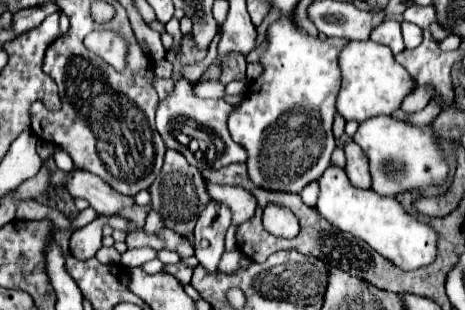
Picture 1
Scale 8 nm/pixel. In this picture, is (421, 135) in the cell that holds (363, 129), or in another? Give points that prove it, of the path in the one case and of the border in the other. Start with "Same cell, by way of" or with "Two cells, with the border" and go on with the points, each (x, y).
Same cell, by way of (392, 141)

